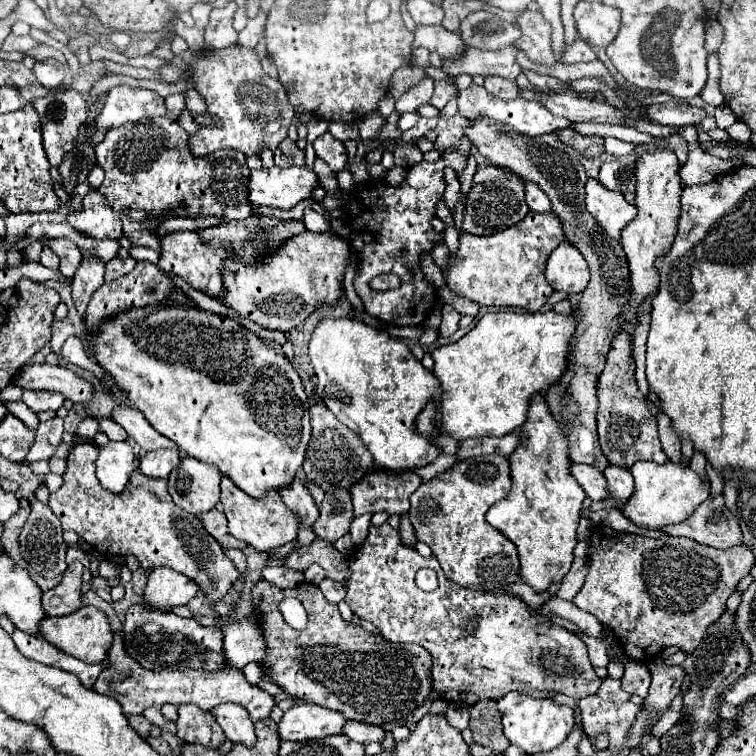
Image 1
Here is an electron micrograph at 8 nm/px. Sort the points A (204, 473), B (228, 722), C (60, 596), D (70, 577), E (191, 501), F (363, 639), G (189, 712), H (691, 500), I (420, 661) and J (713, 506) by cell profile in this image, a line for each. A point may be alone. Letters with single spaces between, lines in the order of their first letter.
A E
B
C D
F I
G
H
J

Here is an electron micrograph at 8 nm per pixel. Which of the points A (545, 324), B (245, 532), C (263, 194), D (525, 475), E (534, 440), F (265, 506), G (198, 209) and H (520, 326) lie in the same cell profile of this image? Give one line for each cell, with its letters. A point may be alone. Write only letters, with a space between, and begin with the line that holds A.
A H
B F
C
D E
G

